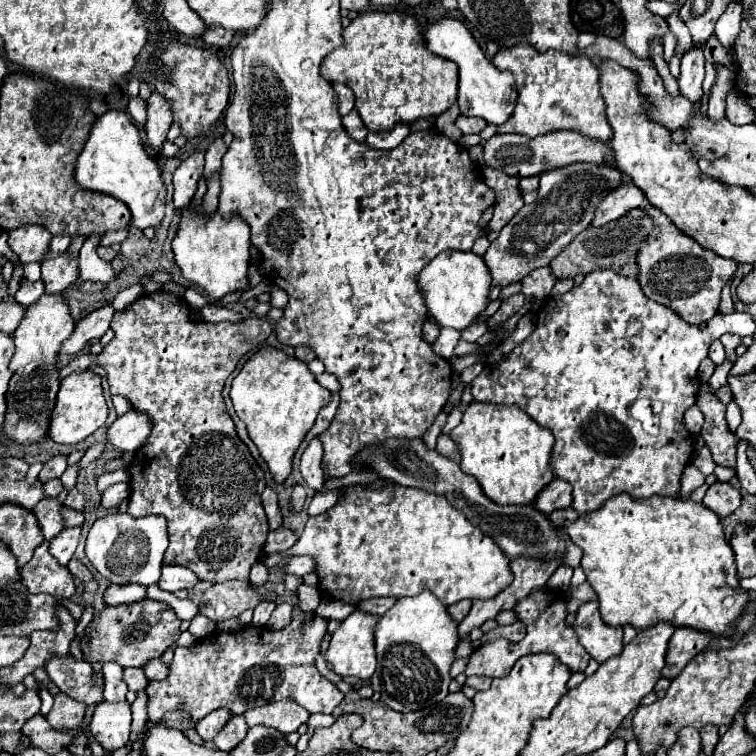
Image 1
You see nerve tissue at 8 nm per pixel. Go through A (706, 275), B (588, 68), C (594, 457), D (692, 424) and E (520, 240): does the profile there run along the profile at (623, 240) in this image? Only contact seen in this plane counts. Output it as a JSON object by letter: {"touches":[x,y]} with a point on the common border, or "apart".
{"A":{"touches":[643,240]},"B":"apart","C":{"touches":[612,270]},"D":"apart","E":{"touches":[568,243]}}

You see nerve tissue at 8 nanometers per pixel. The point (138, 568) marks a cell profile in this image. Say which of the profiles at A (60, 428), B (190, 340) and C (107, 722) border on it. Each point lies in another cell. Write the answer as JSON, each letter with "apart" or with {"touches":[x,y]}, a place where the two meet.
{"A":"apart","B":{"touches":[166,528]},"C":"apart"}

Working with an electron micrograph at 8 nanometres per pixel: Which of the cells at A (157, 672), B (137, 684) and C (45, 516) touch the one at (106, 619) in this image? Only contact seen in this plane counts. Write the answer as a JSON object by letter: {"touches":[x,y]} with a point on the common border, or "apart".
{"A":{"touches":[151,659]},"B":{"touches":[132,667]},"C":"apart"}

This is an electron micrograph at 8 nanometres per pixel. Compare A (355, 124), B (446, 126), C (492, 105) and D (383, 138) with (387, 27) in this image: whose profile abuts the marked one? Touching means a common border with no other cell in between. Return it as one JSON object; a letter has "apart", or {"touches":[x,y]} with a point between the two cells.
{"A":{"touches":[362,119]},"B":{"touches":[445,110]},"C":{"touches":[444,58]},"D":{"touches":[392,127]}}

